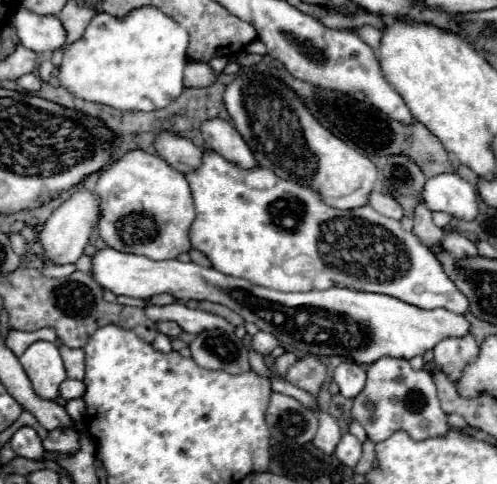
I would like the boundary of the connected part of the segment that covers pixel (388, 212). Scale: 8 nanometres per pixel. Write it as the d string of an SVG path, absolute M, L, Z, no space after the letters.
M373 190L373 192L371 192L369 204L371 204L377 212L381 212L381 214L385 214L385 216L389 216L389 218L401 220L401 216L403 216L403 208L399 206L399 202L397 202L395 198L379 192L379 190Z

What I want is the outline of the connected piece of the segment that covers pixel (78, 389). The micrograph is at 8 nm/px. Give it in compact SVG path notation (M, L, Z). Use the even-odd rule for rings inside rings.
M63 380L63 384L59 386L59 394L65 398L65 400L73 400L73 398L81 398L85 394L85 384L81 380Z

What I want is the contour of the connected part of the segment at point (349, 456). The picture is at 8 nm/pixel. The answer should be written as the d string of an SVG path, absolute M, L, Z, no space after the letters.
M345 432L343 438L339 440L337 448L335 448L335 456L337 456L343 464L355 468L355 464L357 464L359 458L361 458L361 442L359 442L351 432Z

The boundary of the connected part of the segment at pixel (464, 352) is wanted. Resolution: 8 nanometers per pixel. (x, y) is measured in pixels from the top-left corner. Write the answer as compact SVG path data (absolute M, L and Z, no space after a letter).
M471 334L461 336L461 338L443 338L433 348L435 362L443 368L443 372L453 382L459 378L461 368L467 362L471 362L477 356L477 352L479 352L479 344Z

